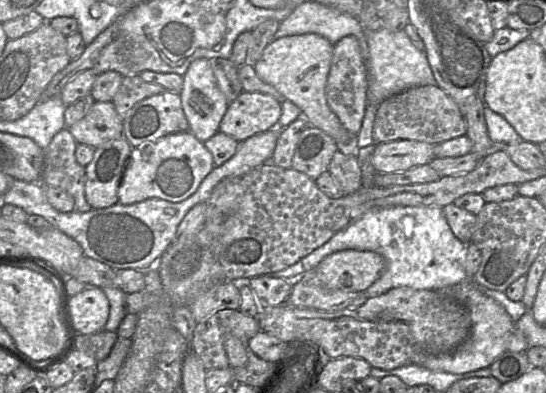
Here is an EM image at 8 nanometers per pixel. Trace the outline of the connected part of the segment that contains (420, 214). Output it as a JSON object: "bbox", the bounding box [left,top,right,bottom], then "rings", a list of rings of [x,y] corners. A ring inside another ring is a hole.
{"bbox":[266,205,528,323],"rings":[[[437,205],[373,208],[295,264],[266,275],[297,279],[314,270],[325,257],[332,253],[349,249],[372,251],[384,257],[386,268],[383,274],[365,290],[368,298],[382,295],[394,288],[409,287],[416,290],[444,291],[452,285],[468,282],[503,306],[514,323],[518,321],[528,308],[522,301],[509,299],[505,292],[491,290],[475,282],[473,276],[469,276],[464,269],[465,248],[466,244],[452,232],[443,208]]]}

